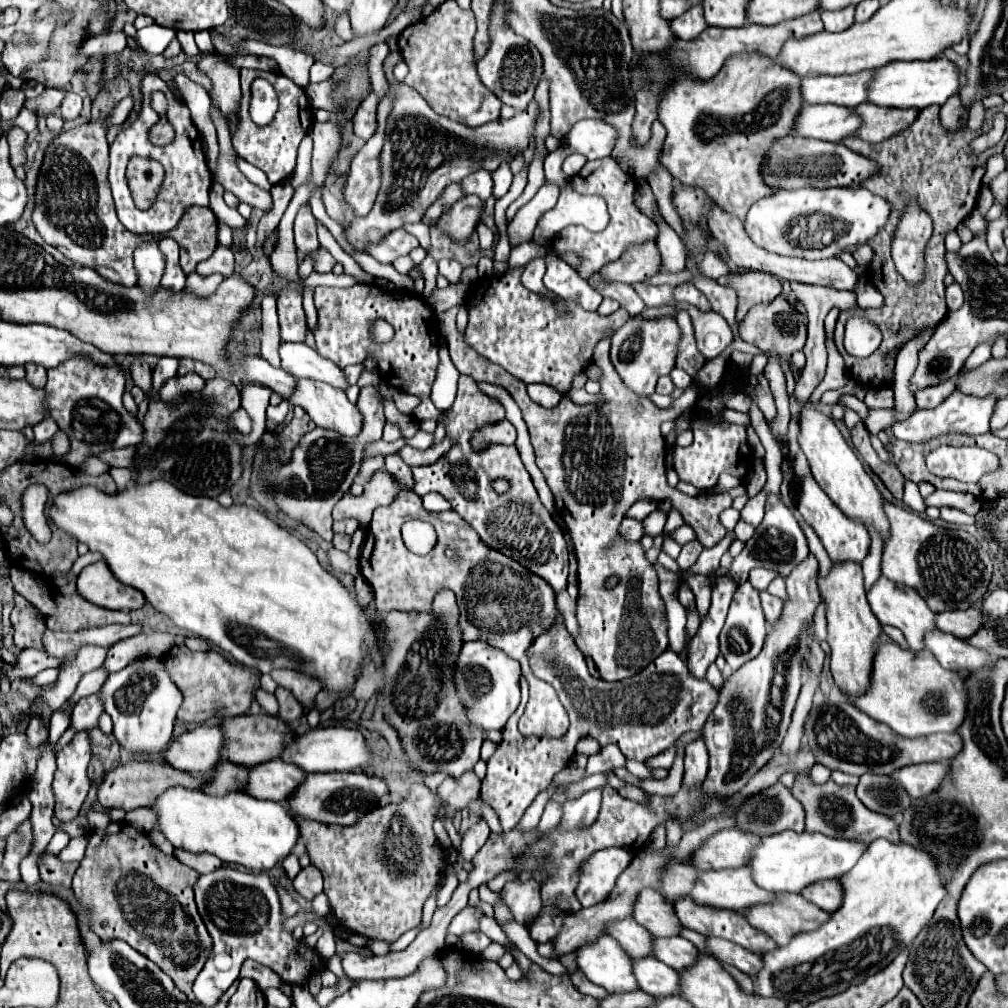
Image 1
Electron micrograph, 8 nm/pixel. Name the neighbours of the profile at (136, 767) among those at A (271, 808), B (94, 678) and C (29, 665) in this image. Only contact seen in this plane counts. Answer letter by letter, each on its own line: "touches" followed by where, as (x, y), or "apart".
A: touches (175, 786)
B: apart
C: apart

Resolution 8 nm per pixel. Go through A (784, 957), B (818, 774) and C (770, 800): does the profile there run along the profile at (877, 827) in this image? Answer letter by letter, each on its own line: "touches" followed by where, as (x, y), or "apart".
A: touches (886, 839)
B: touches (815, 781)
C: touches (802, 807)

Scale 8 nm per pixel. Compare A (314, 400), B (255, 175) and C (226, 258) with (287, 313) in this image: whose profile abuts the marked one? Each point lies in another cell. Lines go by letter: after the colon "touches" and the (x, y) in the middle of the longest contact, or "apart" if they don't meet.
A: apart
B: apart
C: apart

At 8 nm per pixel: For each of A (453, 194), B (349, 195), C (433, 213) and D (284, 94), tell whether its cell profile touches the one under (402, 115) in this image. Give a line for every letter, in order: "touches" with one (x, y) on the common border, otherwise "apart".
A: touches (449, 185)
B: touches (379, 157)
C: touches (429, 206)
D: apart

